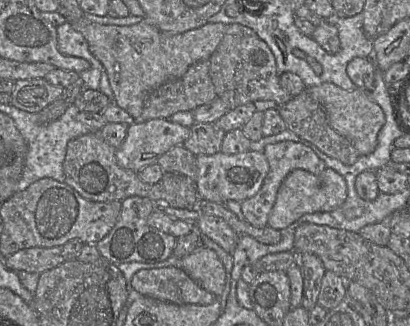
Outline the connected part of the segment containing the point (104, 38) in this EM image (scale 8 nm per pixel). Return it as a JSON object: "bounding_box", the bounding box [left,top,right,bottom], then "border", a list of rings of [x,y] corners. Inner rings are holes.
{"bounding_box":[67,18,227,119],"border":[[[67,18],[67,22],[84,36],[91,53],[102,64],[112,90],[112,102],[135,119],[141,115],[145,100],[151,91],[171,79],[181,77],[192,64],[209,60],[227,27],[220,22],[208,22],[199,28],[171,35],[162,32],[145,18],[130,26],[102,25],[78,18]]]}

